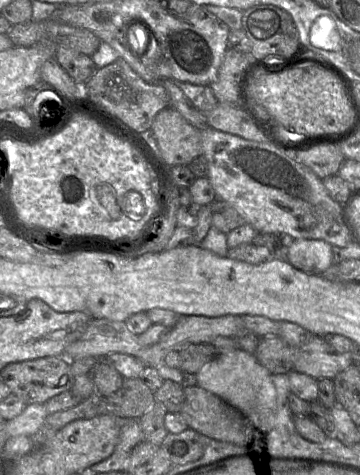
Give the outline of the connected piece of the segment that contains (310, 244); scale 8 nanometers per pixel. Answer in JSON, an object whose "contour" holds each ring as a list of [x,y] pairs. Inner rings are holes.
{"contour":[[[294,239],[286,249],[286,260],[296,269],[321,275],[334,263],[332,245],[319,239]]]}

